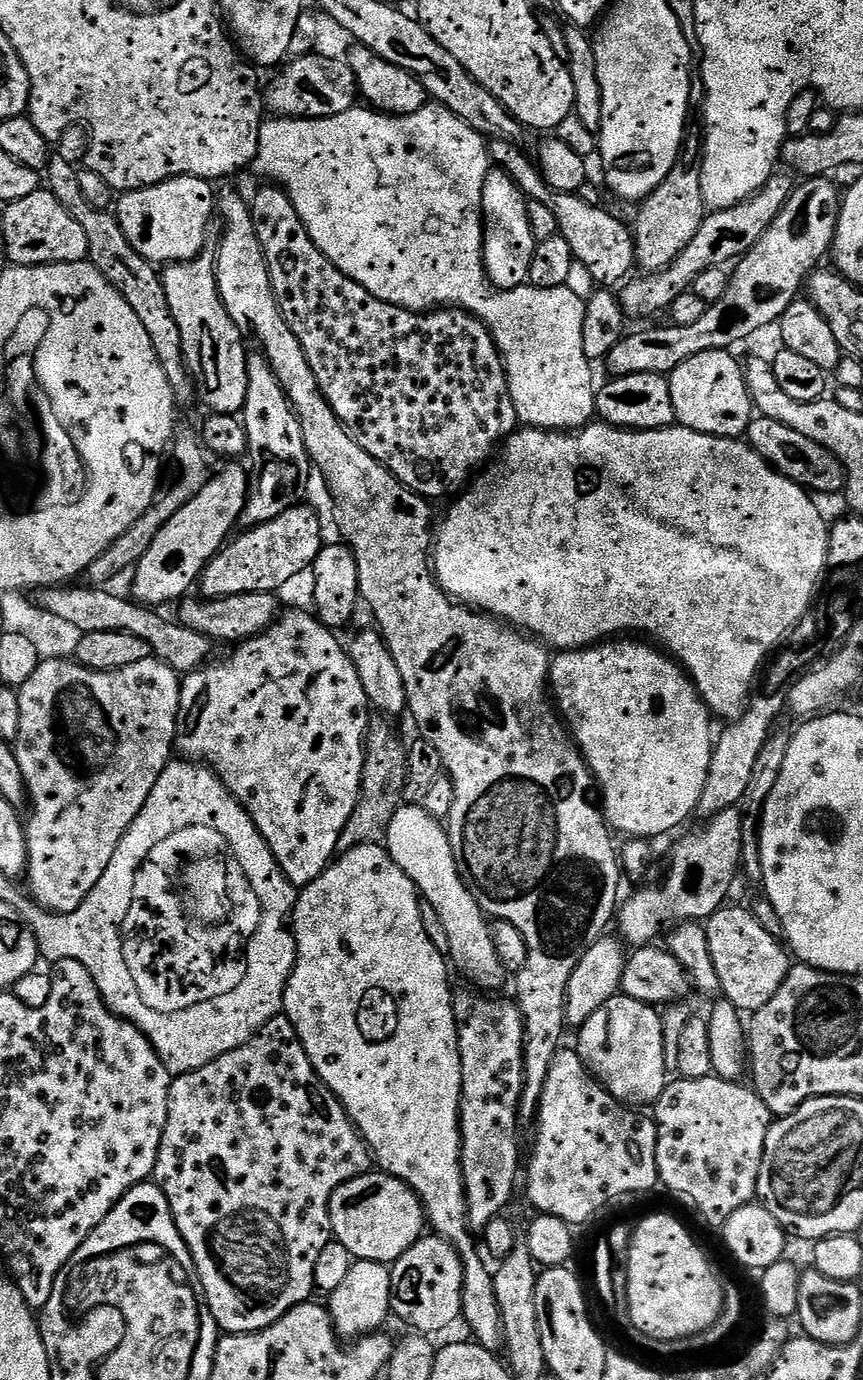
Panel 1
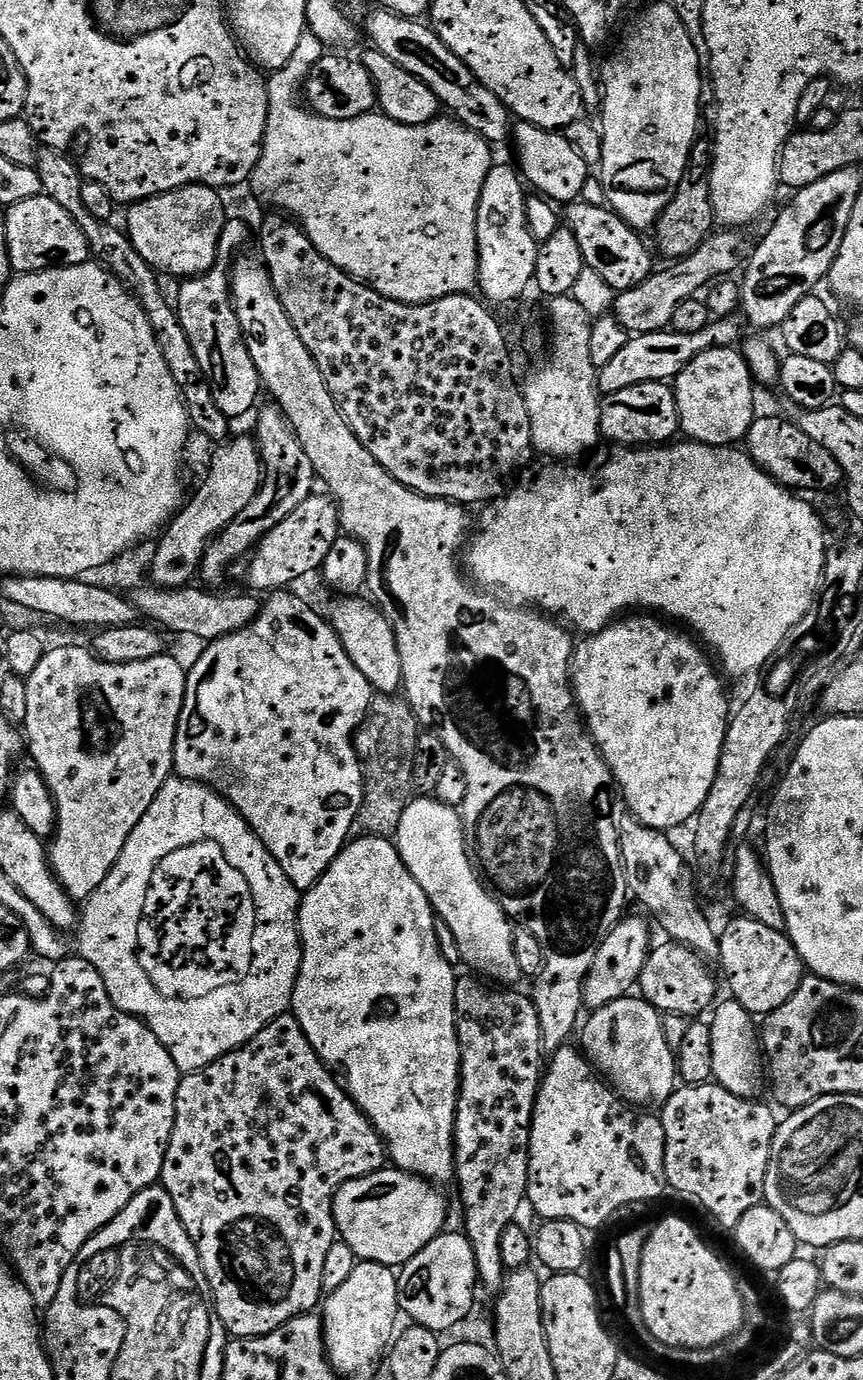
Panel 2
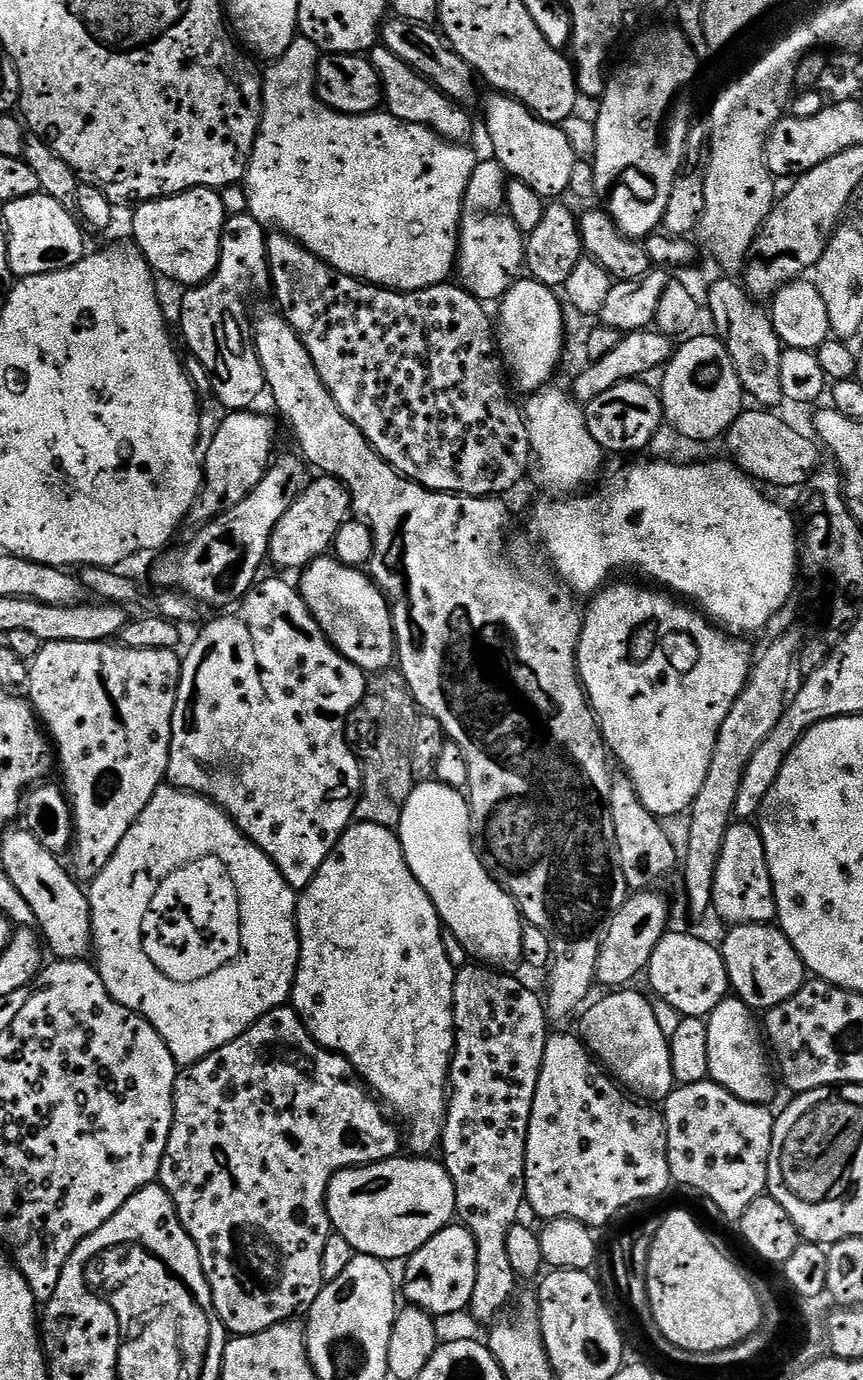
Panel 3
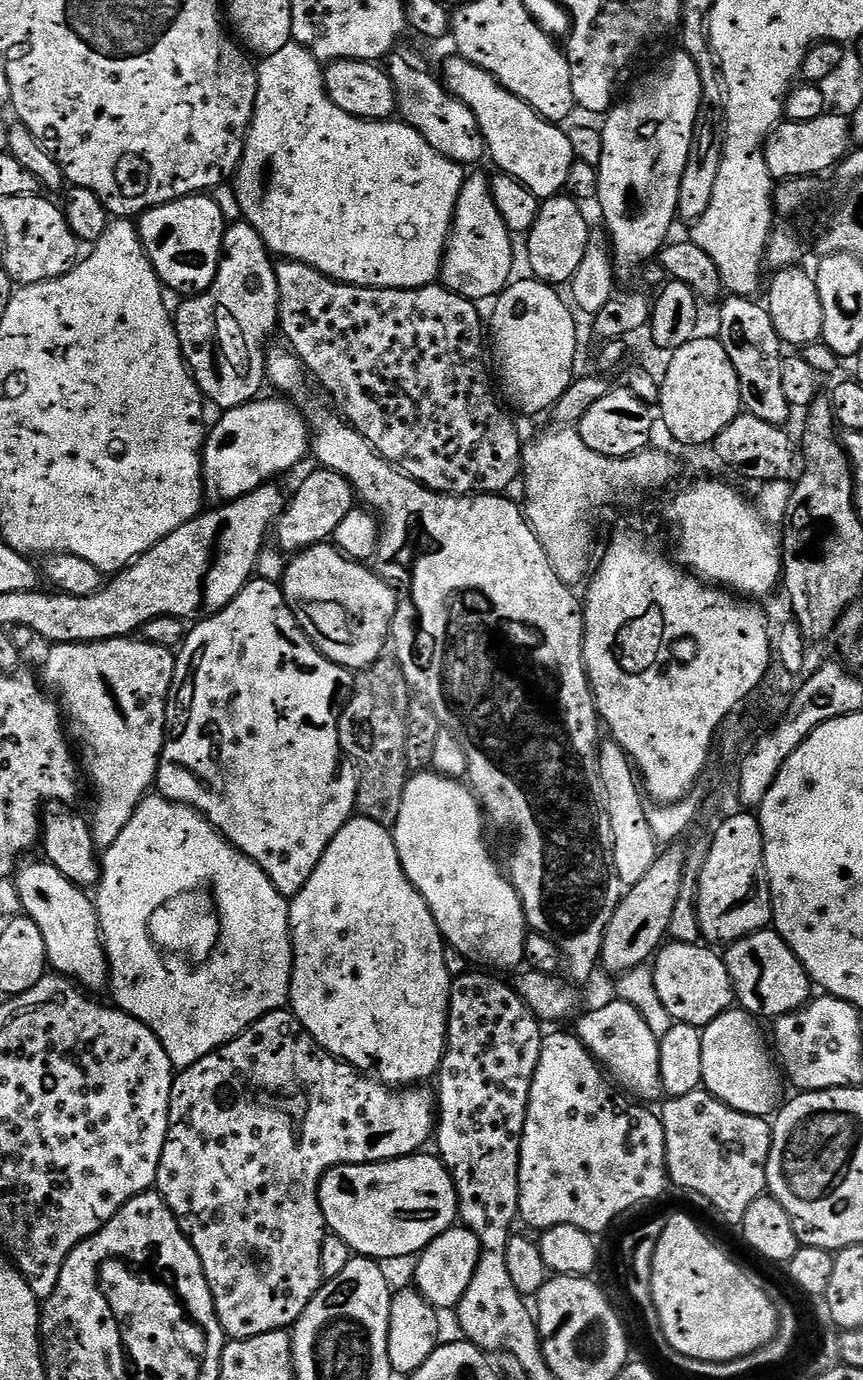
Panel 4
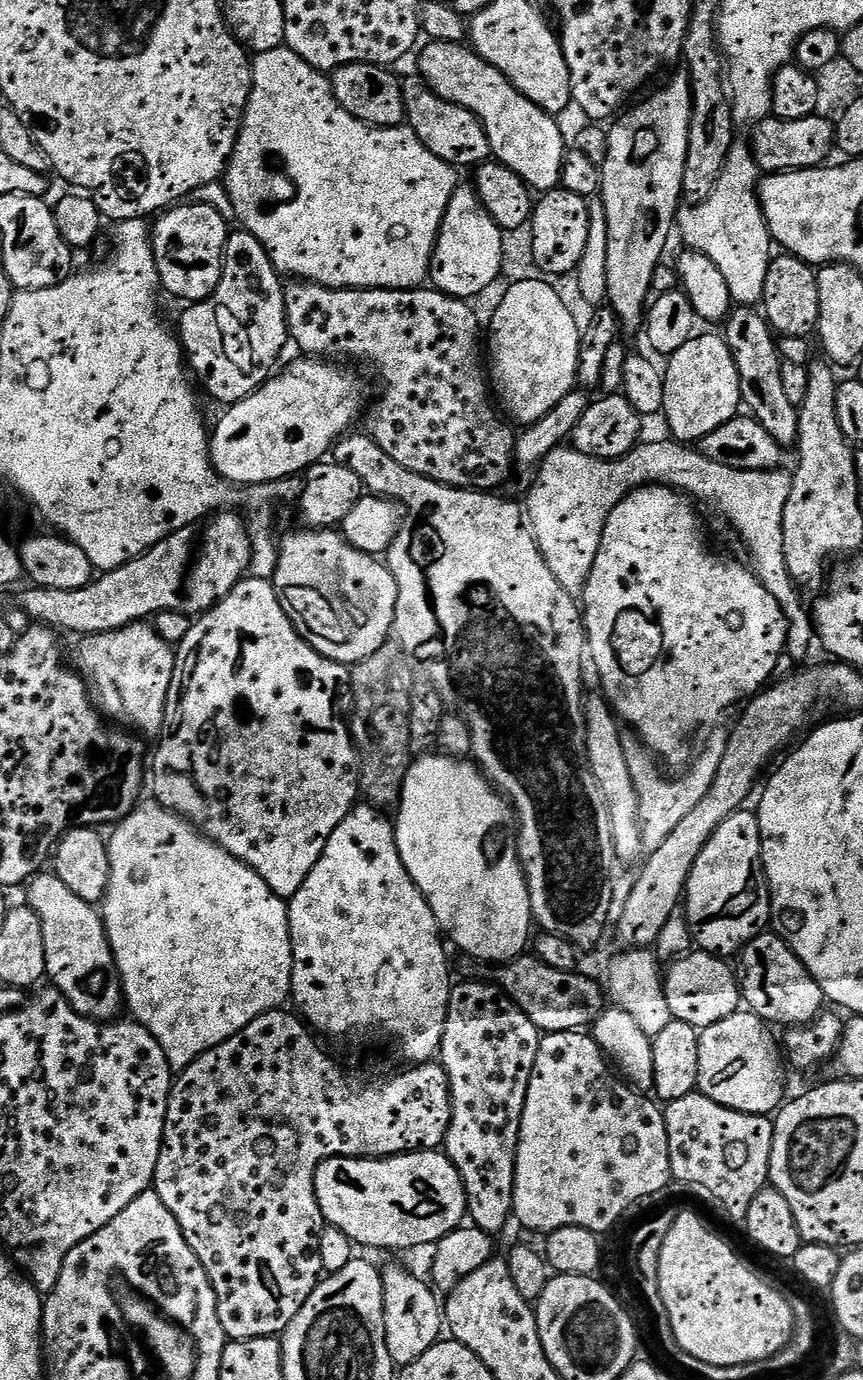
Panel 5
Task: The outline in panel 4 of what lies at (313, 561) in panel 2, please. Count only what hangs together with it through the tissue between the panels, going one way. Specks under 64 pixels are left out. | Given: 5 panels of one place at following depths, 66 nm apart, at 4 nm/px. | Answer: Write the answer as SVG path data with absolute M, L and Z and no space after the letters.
M317 467L300 484L296 493L291 493L278 519L274 524L275 543L285 554L299 554L306 548L313 548L315 544L331 541L336 535L342 518L350 514L358 497L352 491L352 483L345 476L329 468Z

